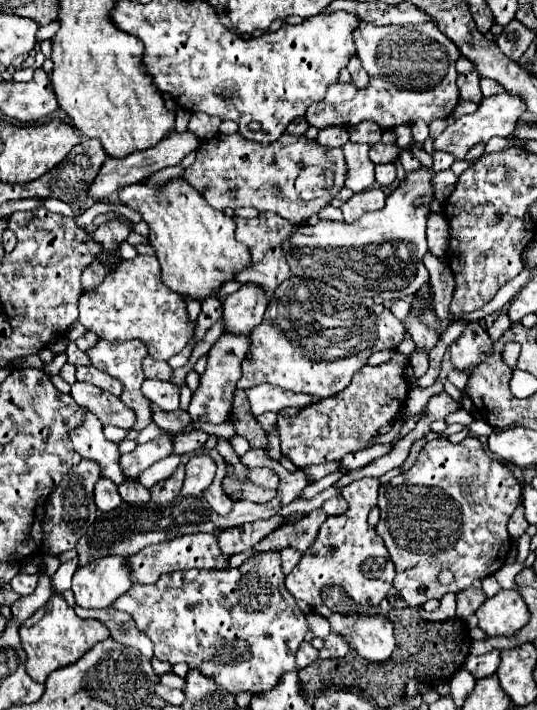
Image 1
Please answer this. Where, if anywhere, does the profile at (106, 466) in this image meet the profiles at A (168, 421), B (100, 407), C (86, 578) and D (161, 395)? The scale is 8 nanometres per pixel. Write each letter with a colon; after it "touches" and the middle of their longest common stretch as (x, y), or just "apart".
A: apart
B: touches (96, 417)
C: apart
D: apart

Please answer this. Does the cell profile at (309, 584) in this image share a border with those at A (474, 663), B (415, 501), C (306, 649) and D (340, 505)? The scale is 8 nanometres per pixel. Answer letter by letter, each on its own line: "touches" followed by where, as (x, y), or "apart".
A: apart
B: touches (388, 554)
C: apart
D: touches (346, 509)

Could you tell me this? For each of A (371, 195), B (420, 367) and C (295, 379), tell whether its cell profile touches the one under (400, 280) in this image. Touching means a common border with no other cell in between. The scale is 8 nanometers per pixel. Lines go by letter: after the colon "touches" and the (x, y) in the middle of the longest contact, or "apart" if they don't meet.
A: touches (367, 212)
B: apart
C: touches (332, 286)

